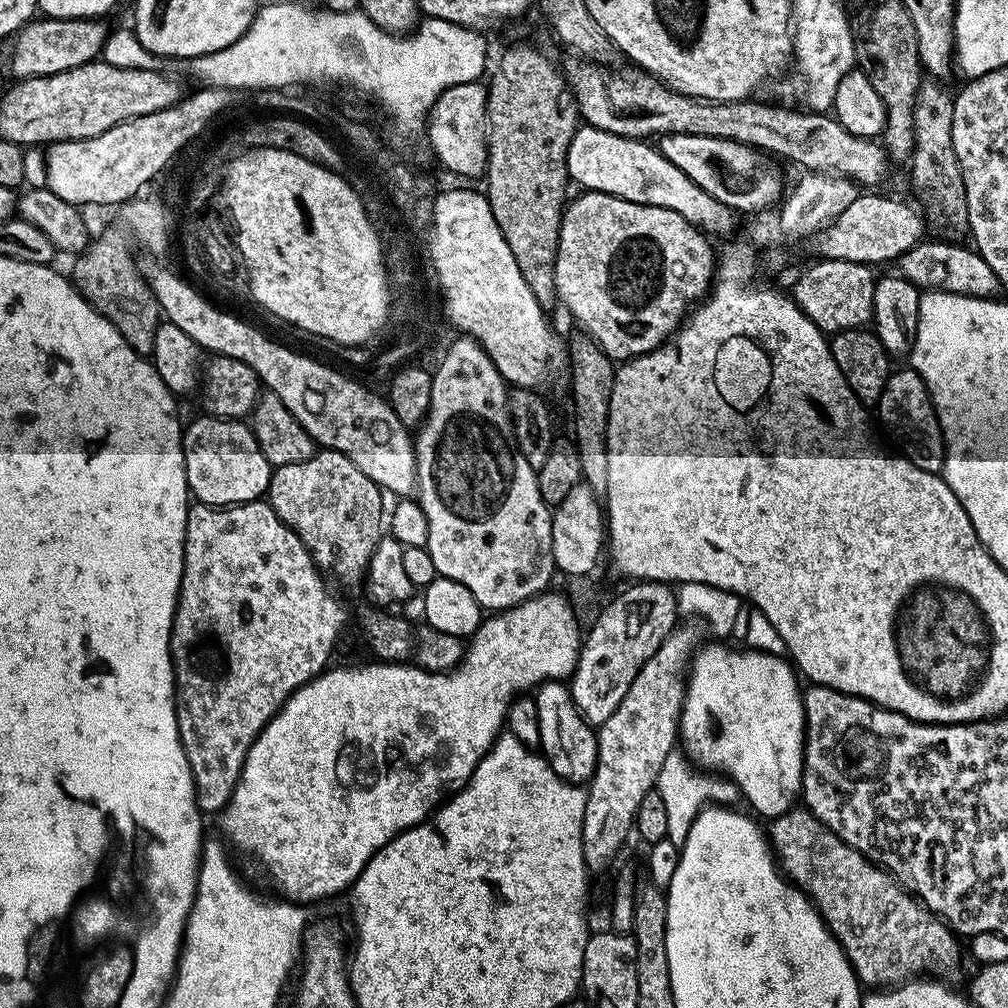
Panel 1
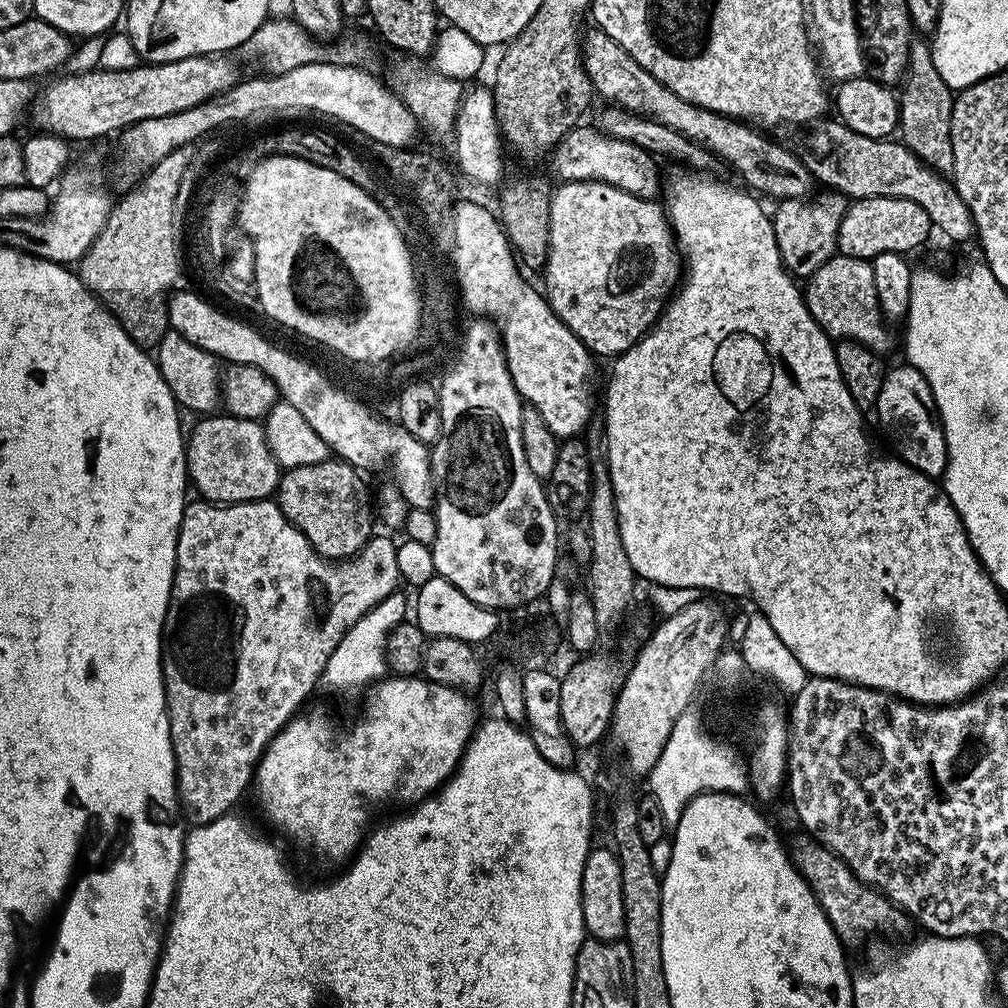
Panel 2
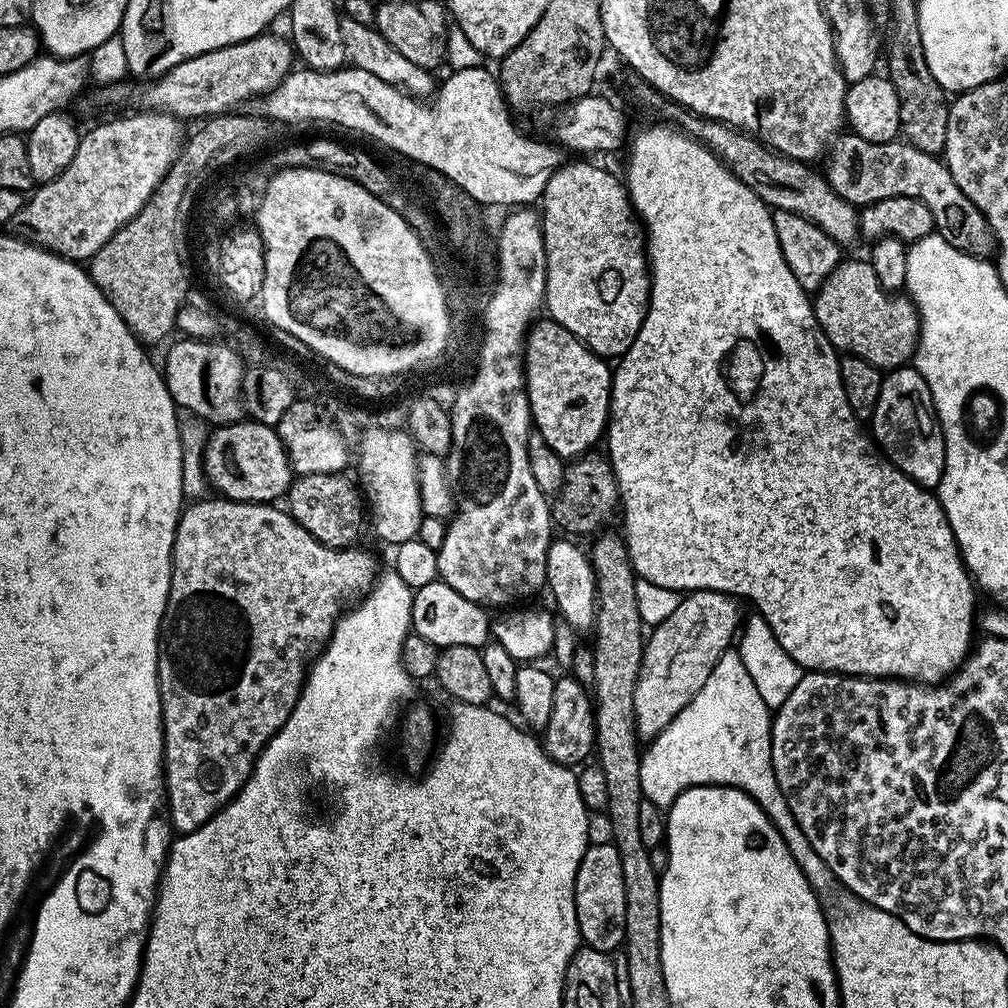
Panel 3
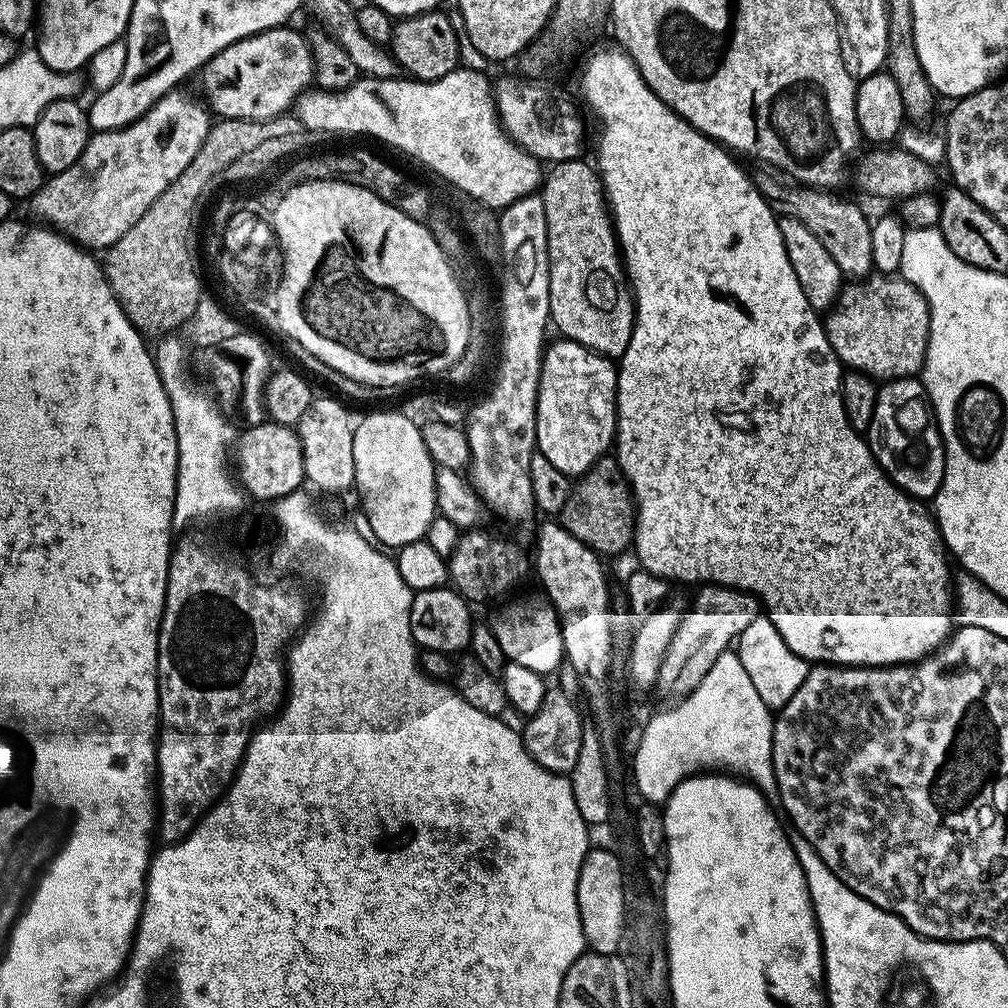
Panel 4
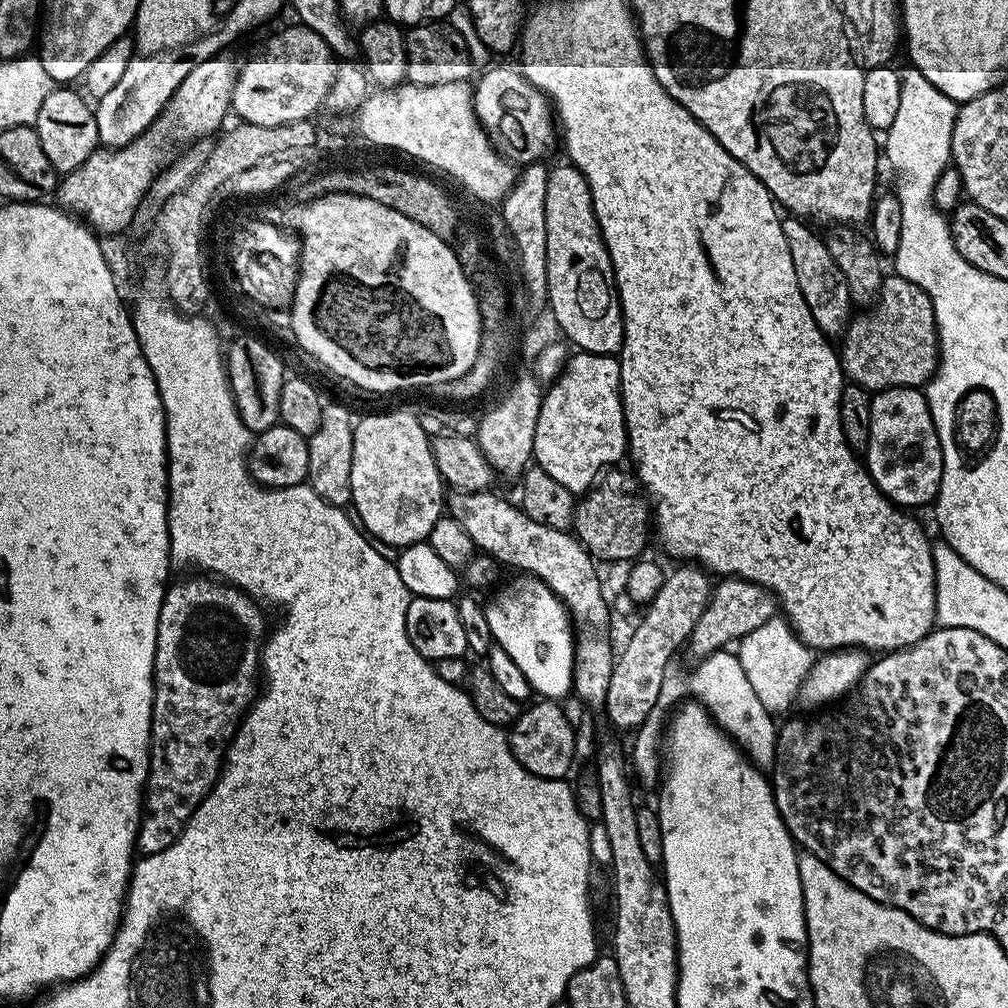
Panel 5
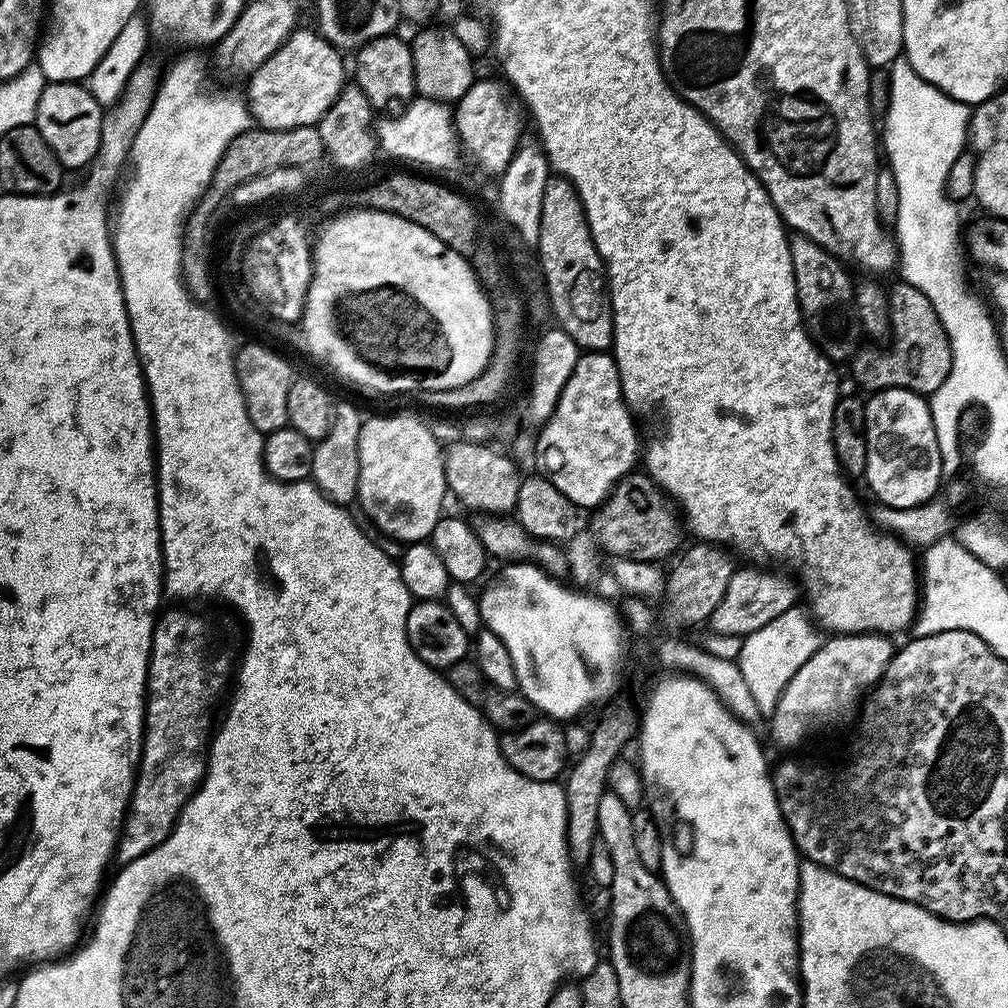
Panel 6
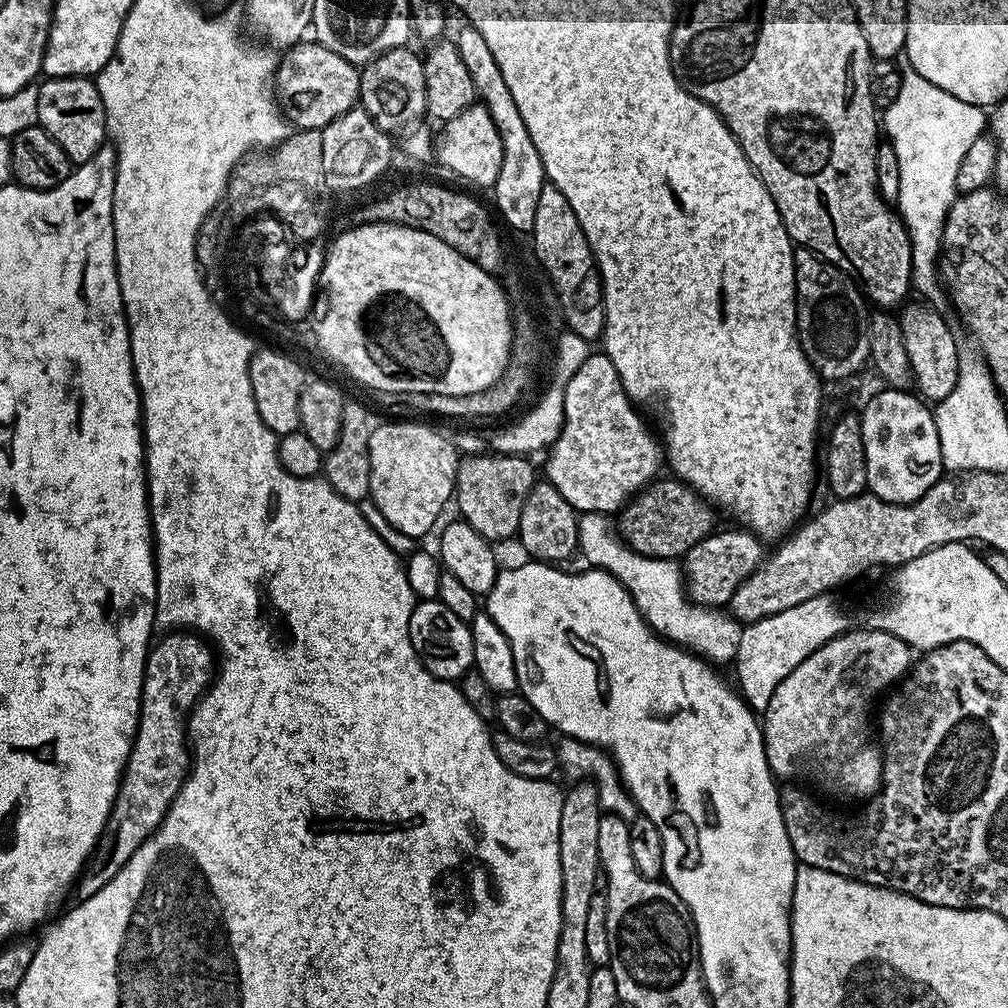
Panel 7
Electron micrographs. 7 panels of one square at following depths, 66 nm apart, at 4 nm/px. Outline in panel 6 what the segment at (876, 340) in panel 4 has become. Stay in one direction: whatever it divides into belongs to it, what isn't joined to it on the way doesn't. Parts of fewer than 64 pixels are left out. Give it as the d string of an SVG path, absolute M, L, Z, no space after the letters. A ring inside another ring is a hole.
M897 282L890 288L888 301L892 323L888 352L883 352L880 346L861 347L850 361L852 376L869 393L881 392L883 388L905 388L922 397L931 397L950 374L952 351L946 330L922 290Z

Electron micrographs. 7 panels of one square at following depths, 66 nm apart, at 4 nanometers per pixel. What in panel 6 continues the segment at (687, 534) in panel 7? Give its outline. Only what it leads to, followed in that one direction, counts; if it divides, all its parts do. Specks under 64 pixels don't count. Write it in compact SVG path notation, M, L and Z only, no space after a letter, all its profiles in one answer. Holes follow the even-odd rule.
M633 470L621 478L591 516L592 539L601 553L609 552L612 558L628 557L629 560L648 564L661 562L667 556L675 557L685 543L686 532L677 505L664 489L652 481L651 476L640 470Z

